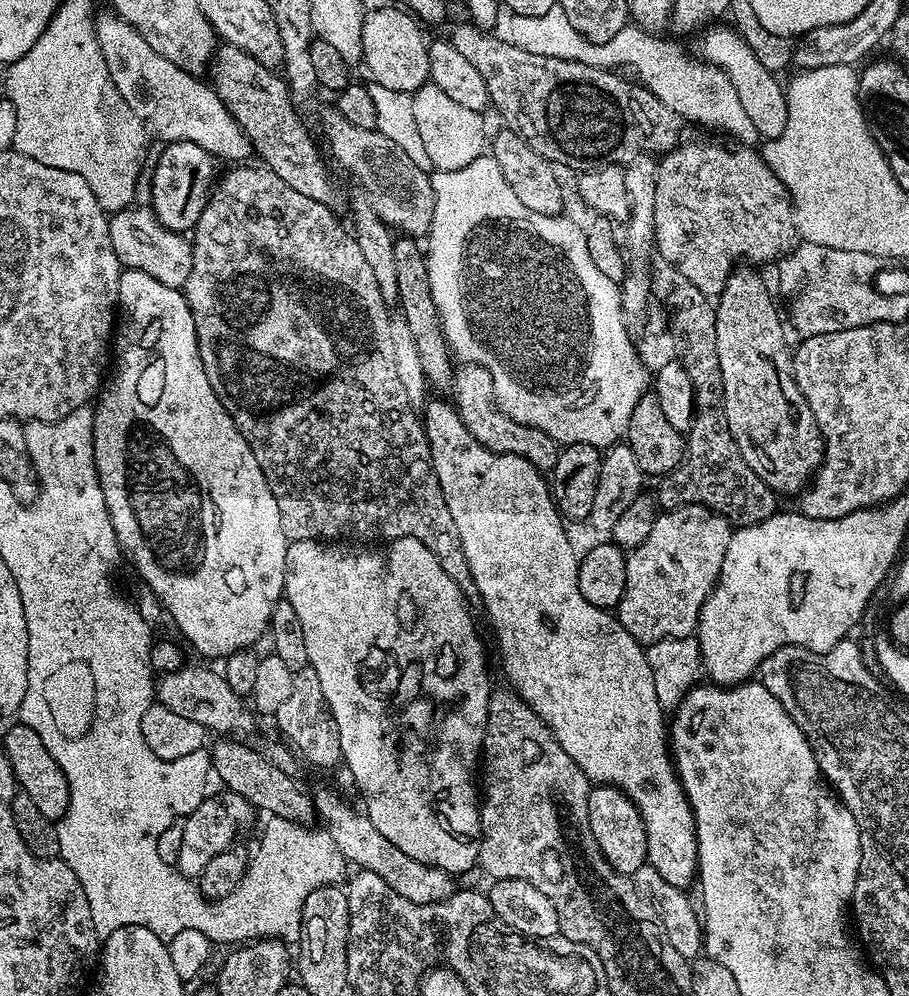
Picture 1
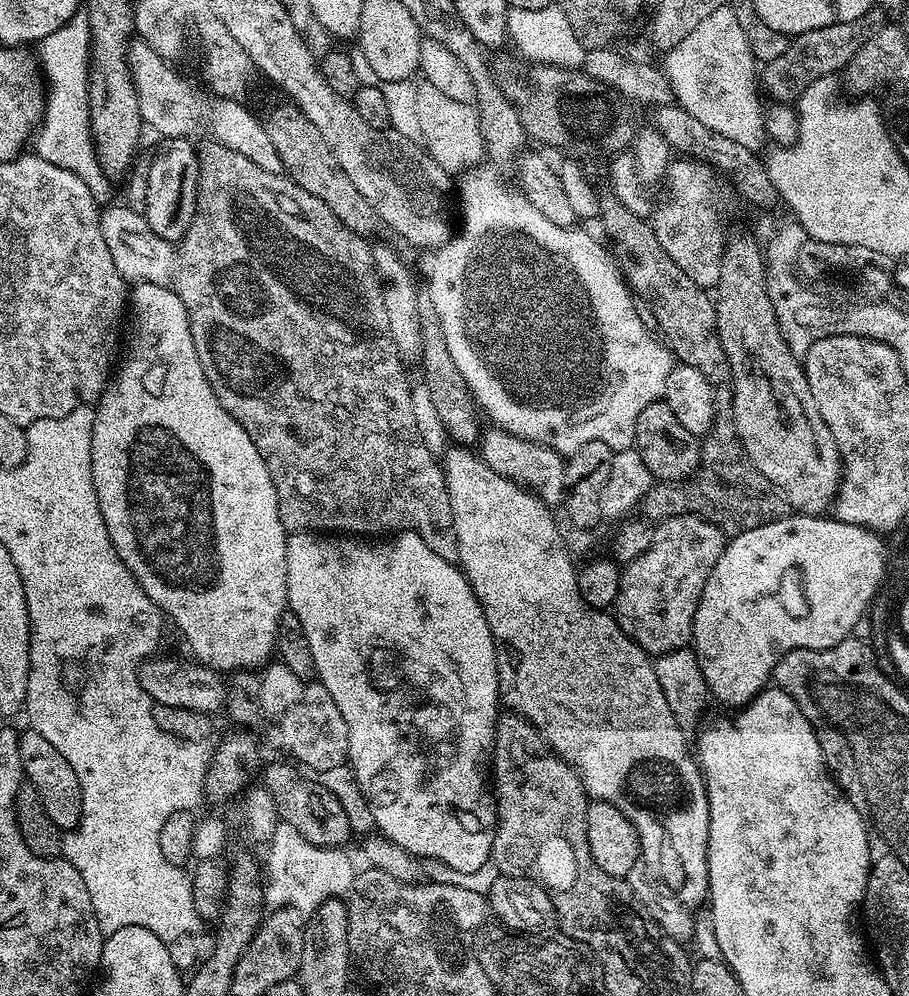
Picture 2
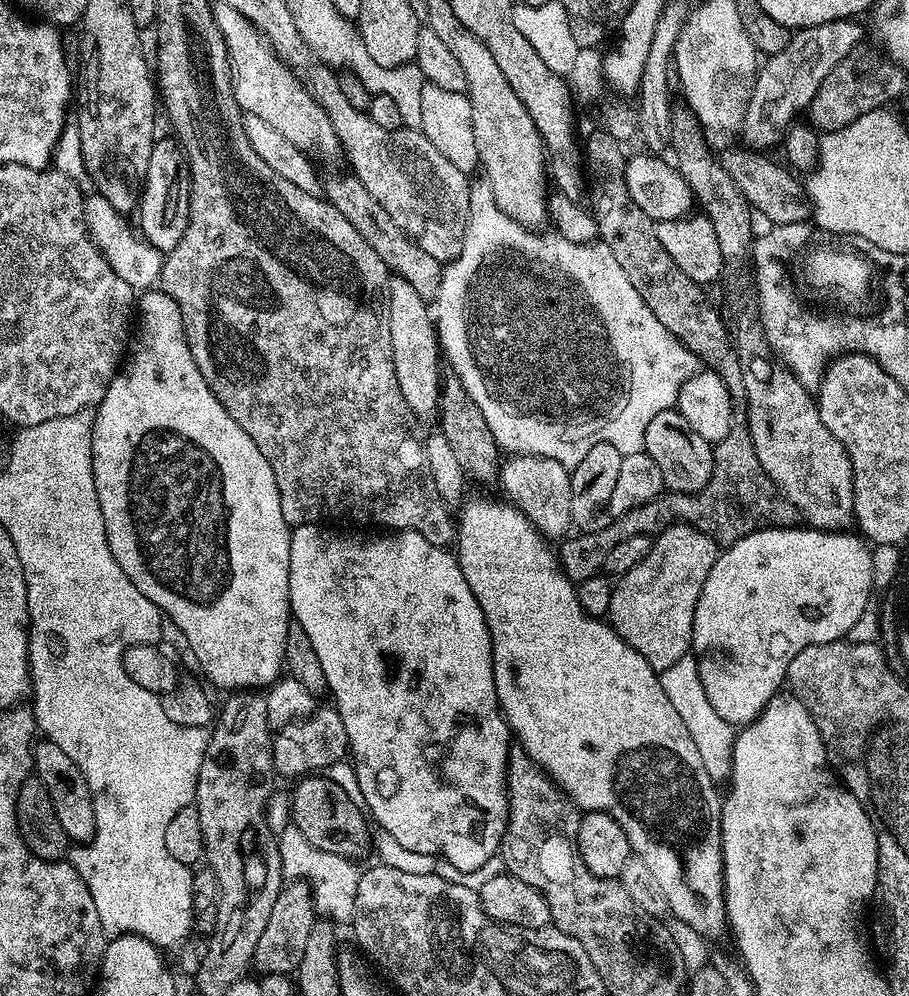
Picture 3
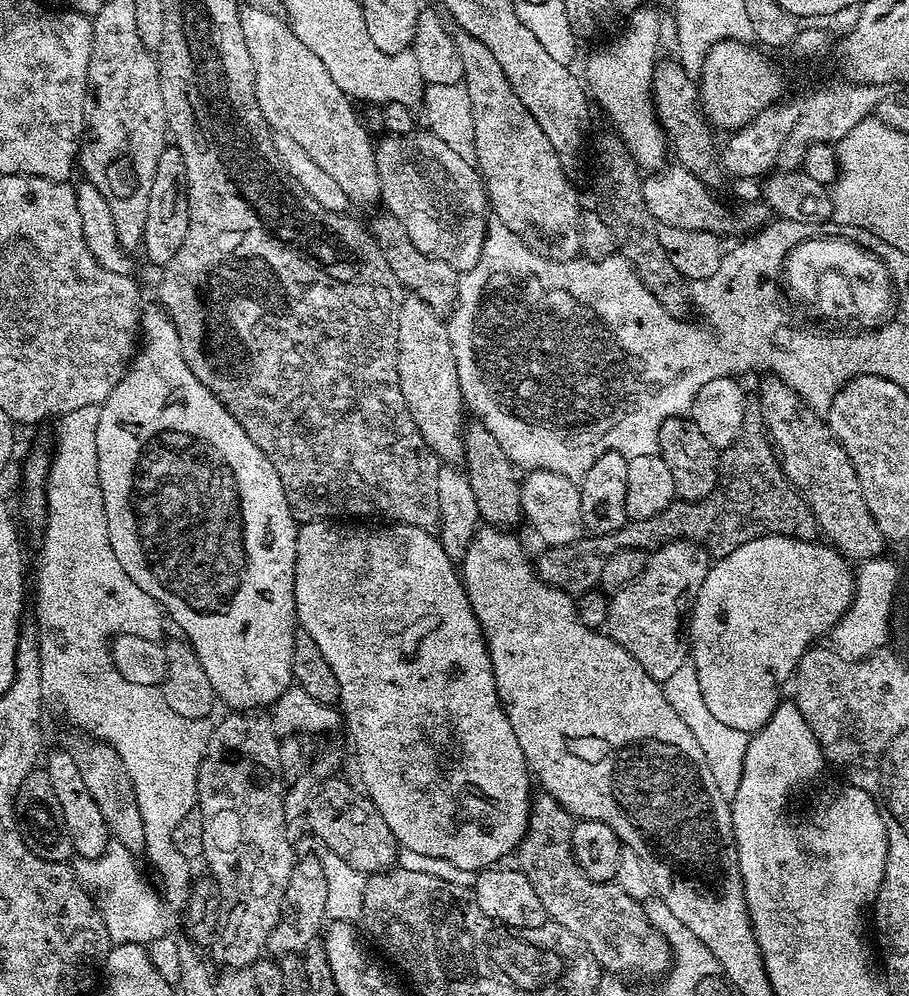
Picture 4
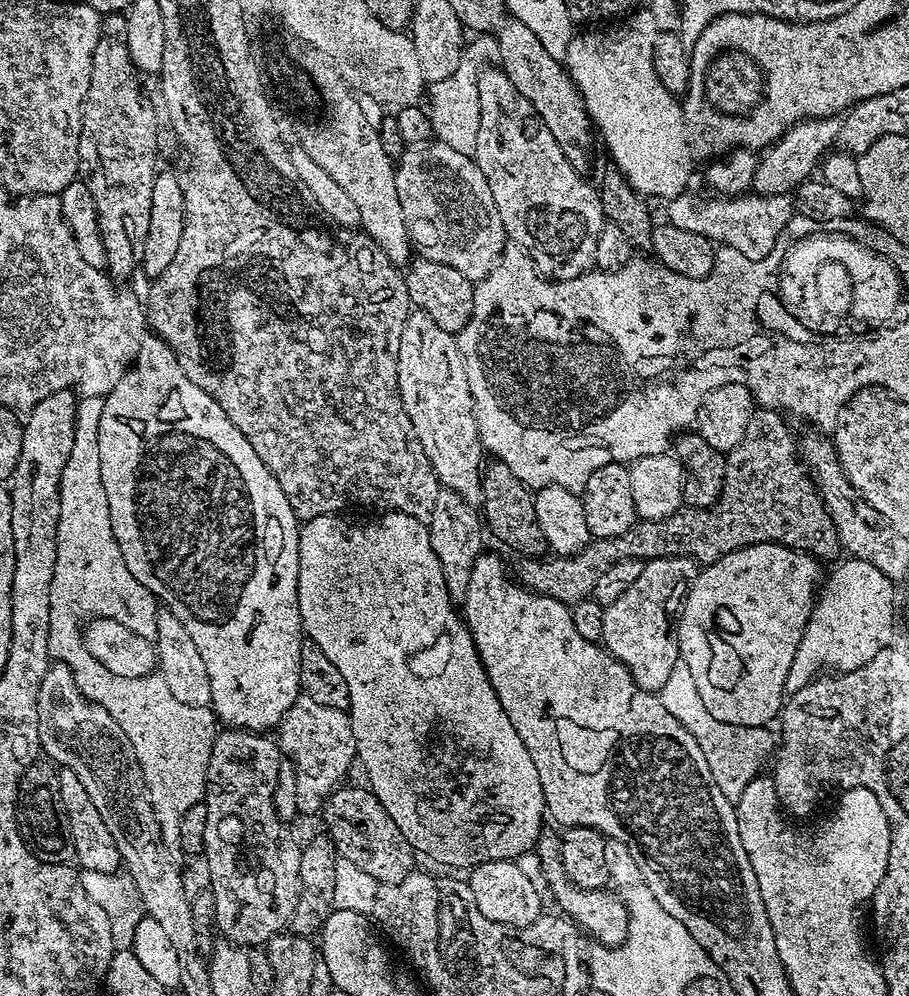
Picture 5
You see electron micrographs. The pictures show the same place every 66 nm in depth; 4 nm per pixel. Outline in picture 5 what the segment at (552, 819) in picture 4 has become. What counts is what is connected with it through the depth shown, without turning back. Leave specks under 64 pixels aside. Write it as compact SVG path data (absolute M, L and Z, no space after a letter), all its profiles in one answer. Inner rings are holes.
M541 835L535 849L535 855L540 855L540 868L544 871L544 880L548 883L548 888L552 891L552 896L556 899L556 904L563 915L571 918L581 929L587 930L597 936L599 943L604 946L615 946L625 939L625 932L628 924L628 911L625 903L619 899L606 894L607 891L595 888L579 888L577 884L572 884L562 866L560 857L560 836Z

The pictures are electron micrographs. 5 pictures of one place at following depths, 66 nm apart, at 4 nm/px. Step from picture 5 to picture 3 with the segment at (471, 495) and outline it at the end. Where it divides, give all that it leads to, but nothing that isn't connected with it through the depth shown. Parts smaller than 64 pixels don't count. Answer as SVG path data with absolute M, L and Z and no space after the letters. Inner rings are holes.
M393 275L386 289L386 315L394 354L394 374L398 378L402 398L406 398L406 406L413 417L428 416L431 412L433 415L440 407L442 349L429 301L423 300L410 282Z

